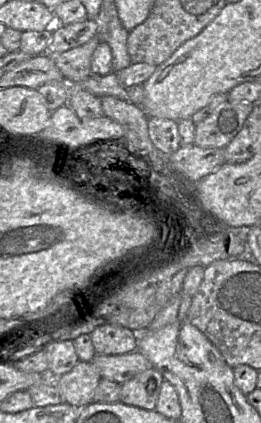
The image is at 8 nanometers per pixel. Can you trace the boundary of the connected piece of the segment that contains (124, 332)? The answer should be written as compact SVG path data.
M120 325L98 326L90 337L99 355L121 355L138 350L139 334Z

